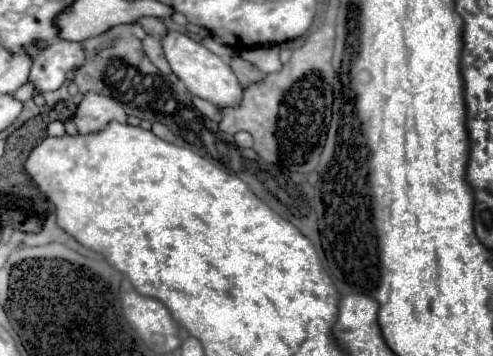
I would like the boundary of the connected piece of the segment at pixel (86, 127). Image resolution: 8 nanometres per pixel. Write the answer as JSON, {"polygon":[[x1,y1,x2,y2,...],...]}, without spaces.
{"polygon":[[86,93,78,103,74,123,78,133,94,133,106,127,110,121,126,123,126,113,112,97,102,97,98,93]]}

